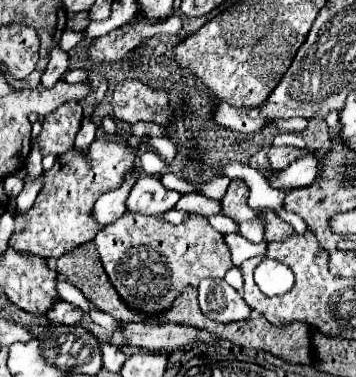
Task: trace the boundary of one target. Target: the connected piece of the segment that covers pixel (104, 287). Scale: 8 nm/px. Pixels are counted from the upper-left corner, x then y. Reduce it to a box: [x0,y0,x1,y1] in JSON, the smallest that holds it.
[56,241,146,323]

